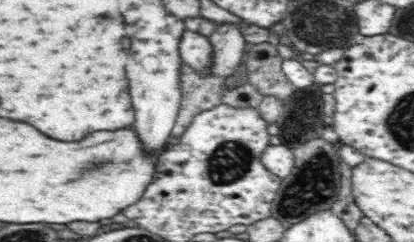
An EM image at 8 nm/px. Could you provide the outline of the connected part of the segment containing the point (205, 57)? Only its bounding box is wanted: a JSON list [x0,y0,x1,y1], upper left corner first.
[178,30,212,73]

